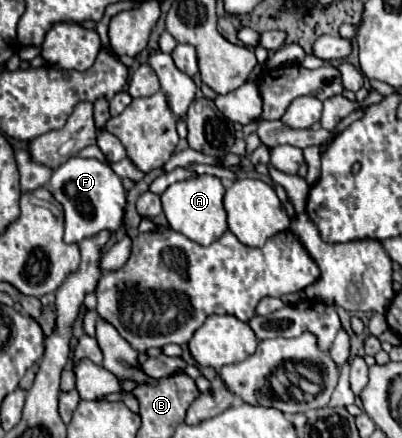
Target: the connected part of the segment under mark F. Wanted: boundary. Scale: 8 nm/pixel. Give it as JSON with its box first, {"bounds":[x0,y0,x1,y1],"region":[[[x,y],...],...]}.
{"bounds":[49,157,125,243],"region":[[[71,157],[59,169],[53,171],[49,179],[49,191],[65,209],[65,241],[81,243],[85,237],[93,237],[103,229],[117,231],[123,225],[123,209],[125,209],[125,189],[115,171],[97,161],[97,159],[81,159]]]}

